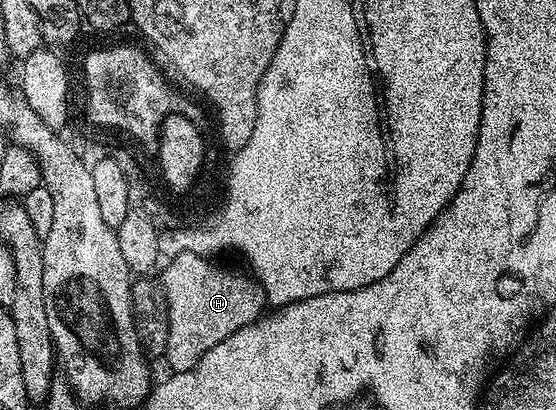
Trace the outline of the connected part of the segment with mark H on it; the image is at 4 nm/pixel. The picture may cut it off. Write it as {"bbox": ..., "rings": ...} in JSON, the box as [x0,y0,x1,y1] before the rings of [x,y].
{"bbox":[160,252,264,373],"rings":[[[181,252],[178,256],[169,257],[166,269],[161,269],[160,283],[166,295],[168,306],[168,346],[166,347],[165,363],[170,363],[171,373],[183,372],[216,342],[224,342],[228,334],[236,334],[253,320],[257,320],[264,312],[264,297],[261,284],[249,275],[237,276],[234,272],[225,272],[213,259],[197,256],[191,252]]]}

